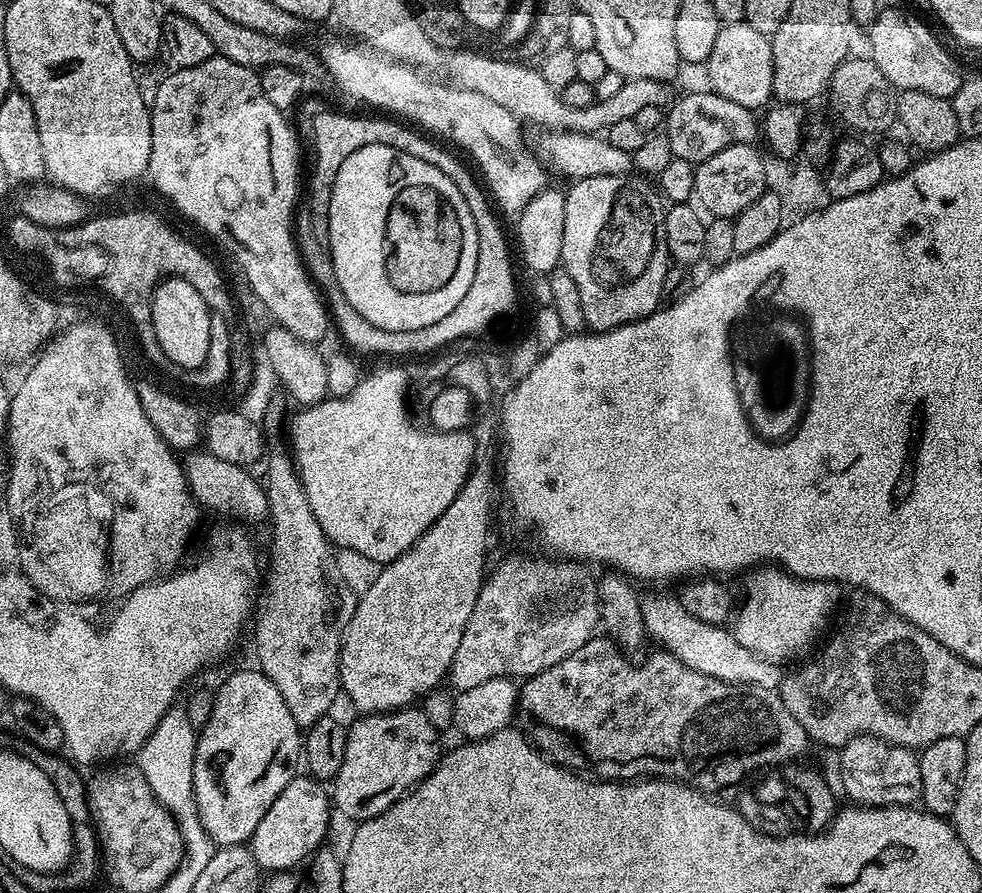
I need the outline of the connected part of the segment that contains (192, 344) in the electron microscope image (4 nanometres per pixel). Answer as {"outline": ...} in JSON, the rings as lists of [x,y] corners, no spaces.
{"outline":[[[177,276],[165,278],[152,292],[152,325],[165,359],[183,371],[200,367],[210,347],[211,309],[190,282]]]}

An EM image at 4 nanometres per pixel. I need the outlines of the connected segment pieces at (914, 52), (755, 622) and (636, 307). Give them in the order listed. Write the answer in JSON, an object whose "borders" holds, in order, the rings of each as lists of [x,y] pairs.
{"borders":[[[[885,7],[876,13],[876,19],[867,25],[870,59],[882,72],[887,82],[900,92],[922,90],[938,98],[958,94],[958,86],[966,79],[966,72],[940,44],[932,44],[932,32],[924,24],[911,20],[896,8]]],[[[773,572],[770,578],[760,588],[760,600],[748,600],[744,609],[739,609],[738,616],[741,616],[746,623],[740,629],[735,629],[734,635],[746,650],[758,654],[764,660],[781,666],[787,665],[787,660],[800,656],[820,635],[840,600],[841,585],[830,580],[800,580],[797,576],[791,576],[789,572]]],[[[635,175],[616,177],[586,177],[577,179],[572,185],[572,189],[567,189],[564,201],[566,202],[566,227],[562,230],[562,258],[561,265],[565,272],[574,278],[574,283],[578,285],[578,294],[582,298],[582,314],[586,314],[586,325],[593,332],[608,332],[612,328],[617,328],[623,324],[632,324],[635,320],[640,320],[644,316],[650,316],[661,307],[663,297],[663,279],[670,265],[668,247],[666,246],[666,234],[664,233],[664,213],[666,211],[665,201],[659,191],[648,184],[644,178],[637,178]]]]}

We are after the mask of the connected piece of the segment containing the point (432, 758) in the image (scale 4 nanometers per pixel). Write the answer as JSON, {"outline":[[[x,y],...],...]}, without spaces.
{"outline":[[[409,706],[394,712],[364,714],[356,719],[360,720],[347,725],[346,758],[342,762],[342,770],[338,770],[336,779],[330,784],[330,796],[334,801],[335,811],[339,815],[341,812],[342,815],[349,816],[352,822],[374,818],[388,809],[394,801],[401,800],[436,769],[436,763],[442,755],[441,733],[430,724],[419,707]]]}

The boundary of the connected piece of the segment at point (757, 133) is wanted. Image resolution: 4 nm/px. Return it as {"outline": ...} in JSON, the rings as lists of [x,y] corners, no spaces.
{"outline":[[[703,91],[682,97],[666,112],[666,135],[673,157],[693,166],[735,144],[755,145],[762,136],[762,124],[753,109],[738,106],[738,102],[730,102],[730,98],[722,98],[714,91]]]}

